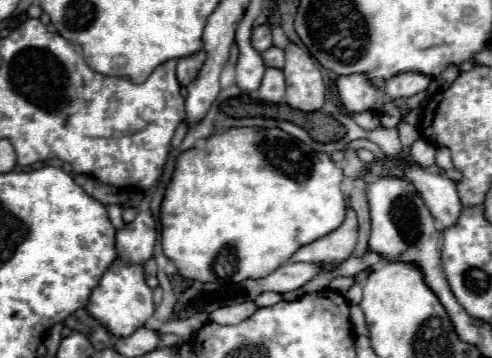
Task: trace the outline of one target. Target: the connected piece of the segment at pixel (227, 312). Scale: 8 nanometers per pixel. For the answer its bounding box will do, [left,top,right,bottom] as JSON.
[210,301,256,325]

